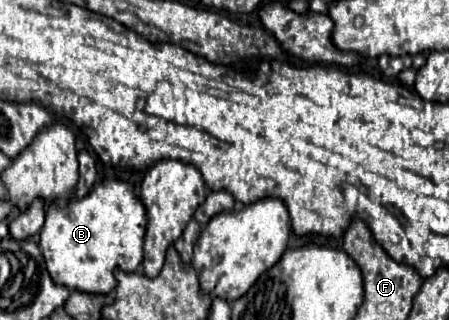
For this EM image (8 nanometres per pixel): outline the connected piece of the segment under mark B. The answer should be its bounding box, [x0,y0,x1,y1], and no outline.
[39,178,147,294]

